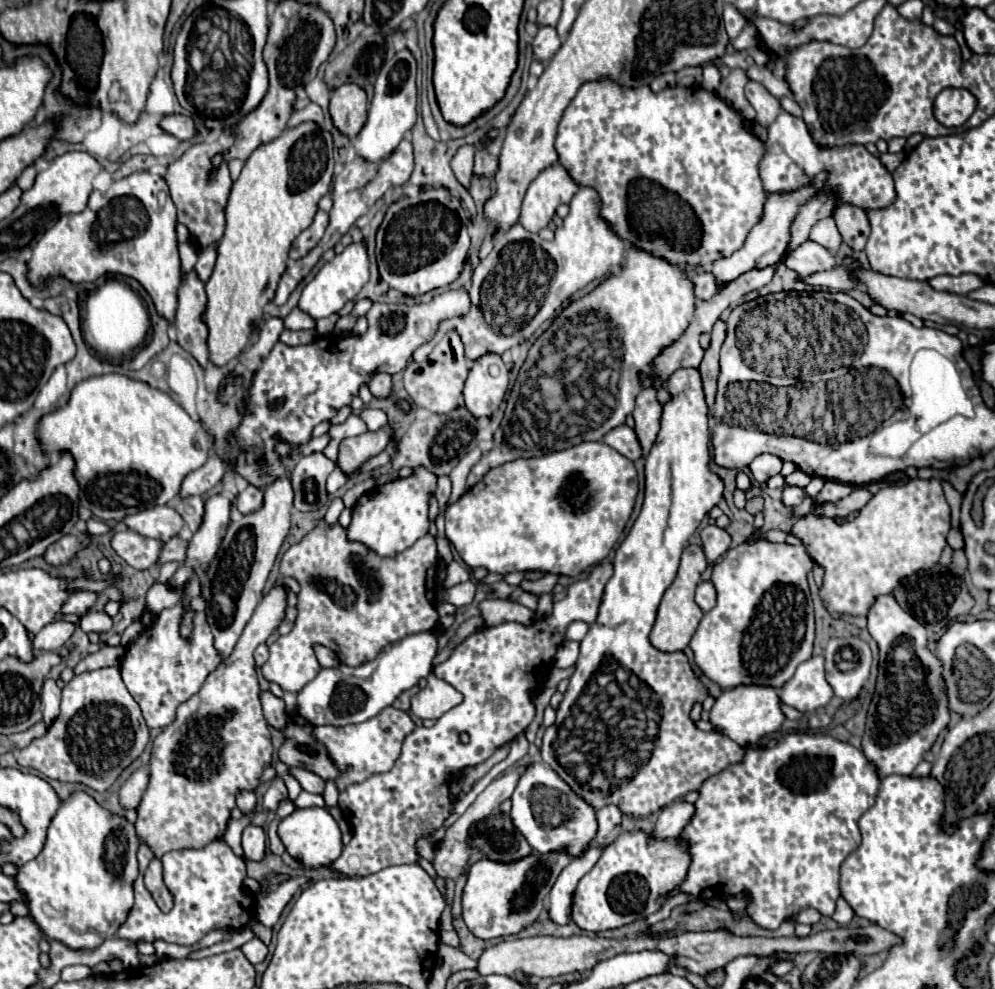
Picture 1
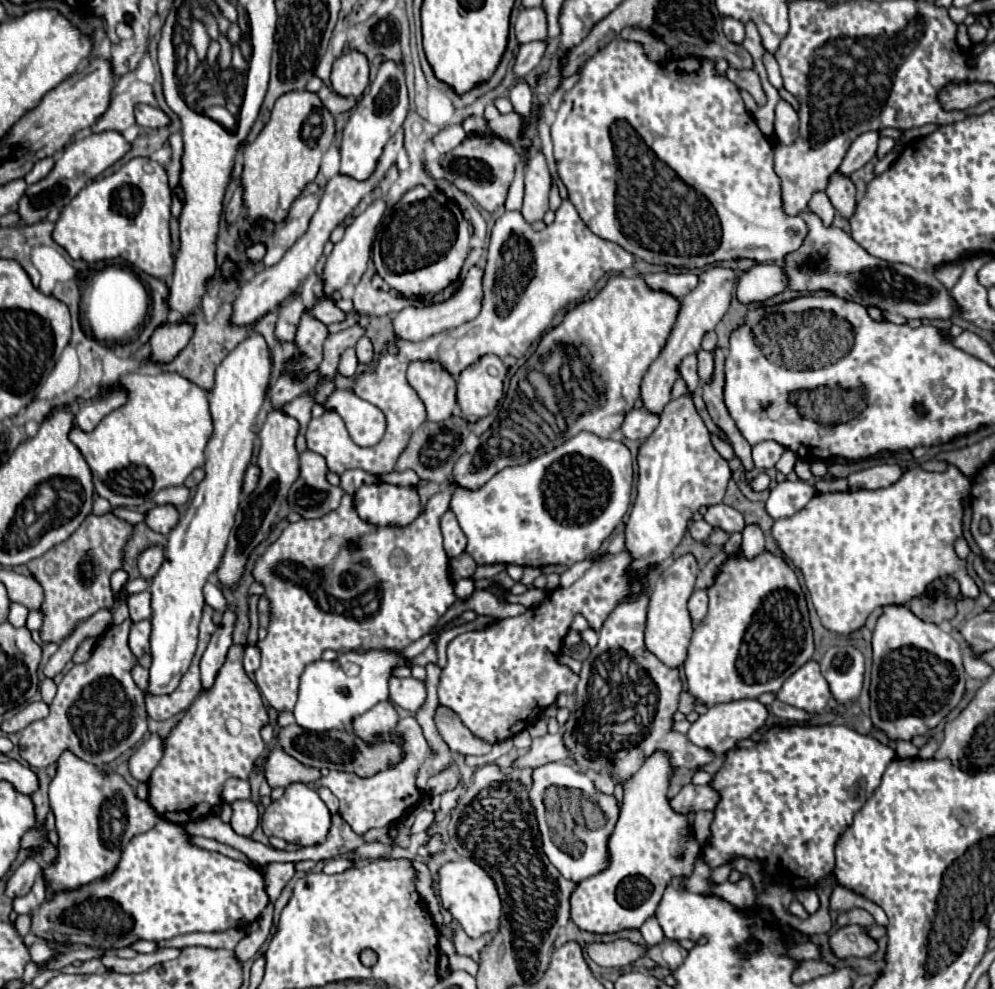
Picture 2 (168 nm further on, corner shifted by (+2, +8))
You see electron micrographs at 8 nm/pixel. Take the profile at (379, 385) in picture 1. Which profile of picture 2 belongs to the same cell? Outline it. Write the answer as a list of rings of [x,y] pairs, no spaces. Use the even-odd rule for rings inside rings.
[[[360,337],[360,341],[356,343],[356,353],[358,353],[360,363],[370,363],[372,361],[374,351],[372,351],[372,343],[370,343],[368,337]]]

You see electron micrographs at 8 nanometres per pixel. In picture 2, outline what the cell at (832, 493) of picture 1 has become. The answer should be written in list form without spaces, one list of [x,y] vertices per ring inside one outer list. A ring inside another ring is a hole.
[[[948,465],[946,471],[942,473],[928,473],[928,471],[922,471],[920,467],[910,467],[902,477],[900,481],[896,481],[894,485],[886,487],[886,489],[860,489],[860,491],[846,491],[846,493],[818,493],[810,499],[810,503],[800,509],[794,517],[788,517],[788,519],[778,519],[774,521],[772,525],[772,537],[778,545],[778,549],[782,551],[782,555],[794,563],[796,569],[800,569],[804,581],[806,581],[806,587],[810,591],[810,597],[812,597],[812,603],[814,603],[814,609],[822,621],[822,625],[832,631],[832,633],[838,633],[838,635],[852,635],[854,631],[862,629],[866,625],[866,619],[868,615],[876,609],[876,607],[886,607],[886,605],[904,605],[908,603],[910,599],[914,597],[920,597],[926,587],[936,581],[936,579],[946,579],[946,577],[954,577],[958,583],[960,583],[960,589],[964,595],[976,599],[978,597],[978,587],[974,583],[974,579],[968,575],[968,569],[966,569],[966,561],[960,559],[954,551],[954,541],[958,537],[962,537],[962,515],[964,515],[964,507],[962,507],[962,501],[970,495],[970,479],[954,465]]]

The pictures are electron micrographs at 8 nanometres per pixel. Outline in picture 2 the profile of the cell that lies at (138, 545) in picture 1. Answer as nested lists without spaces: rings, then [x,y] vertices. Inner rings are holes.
[[[148,547],[138,557],[138,571],[142,579],[152,579],[162,565],[162,547]]]

